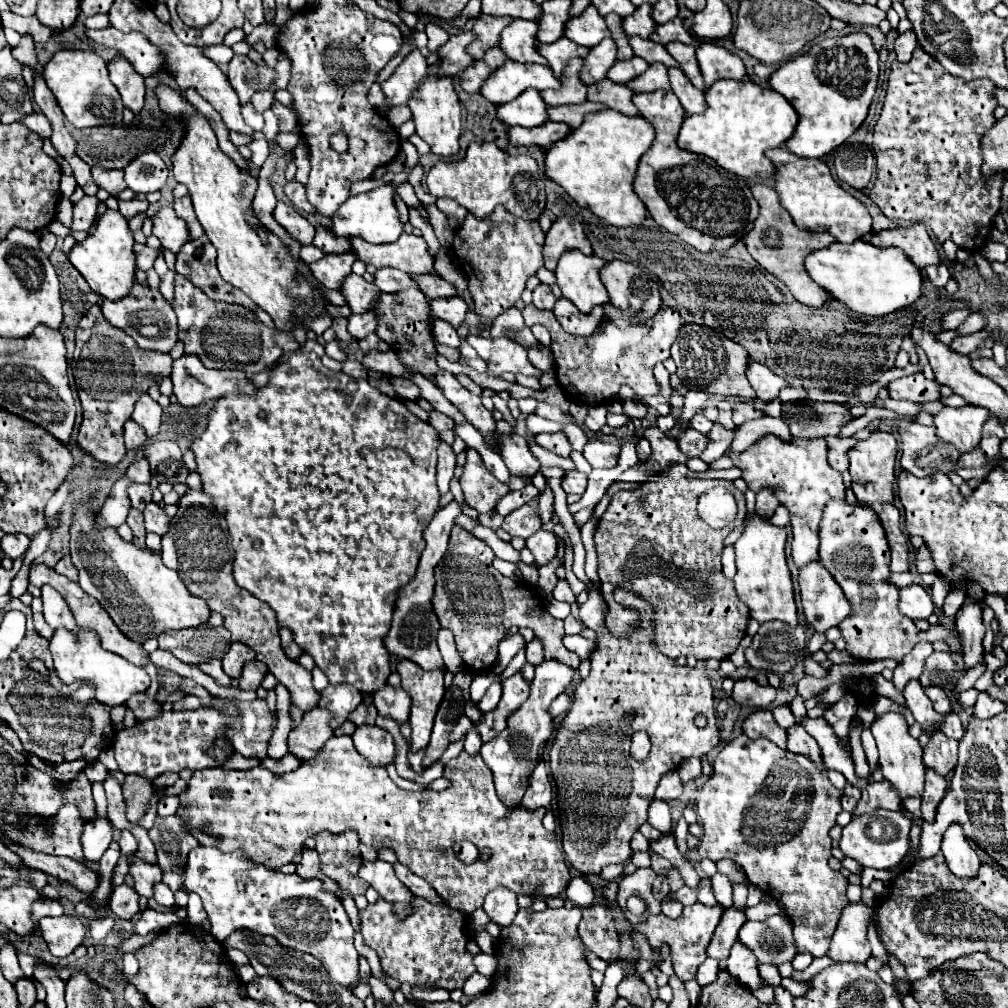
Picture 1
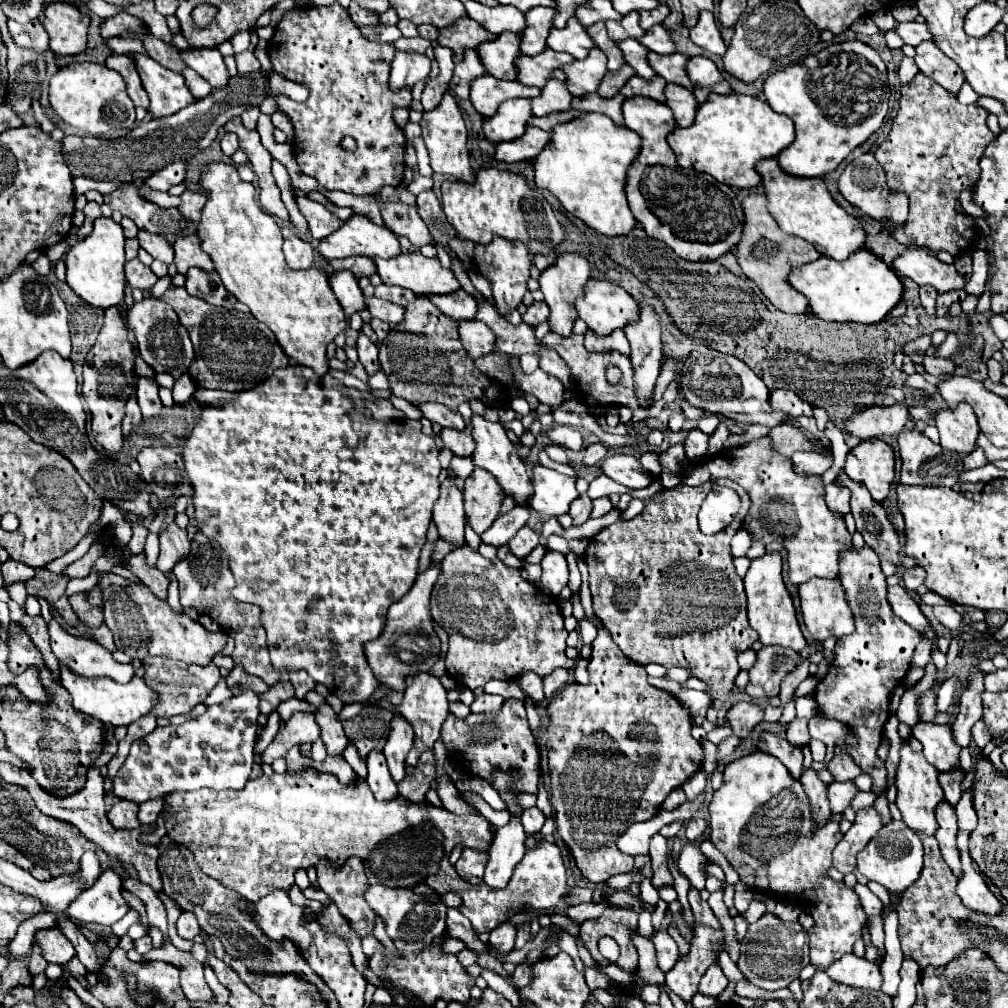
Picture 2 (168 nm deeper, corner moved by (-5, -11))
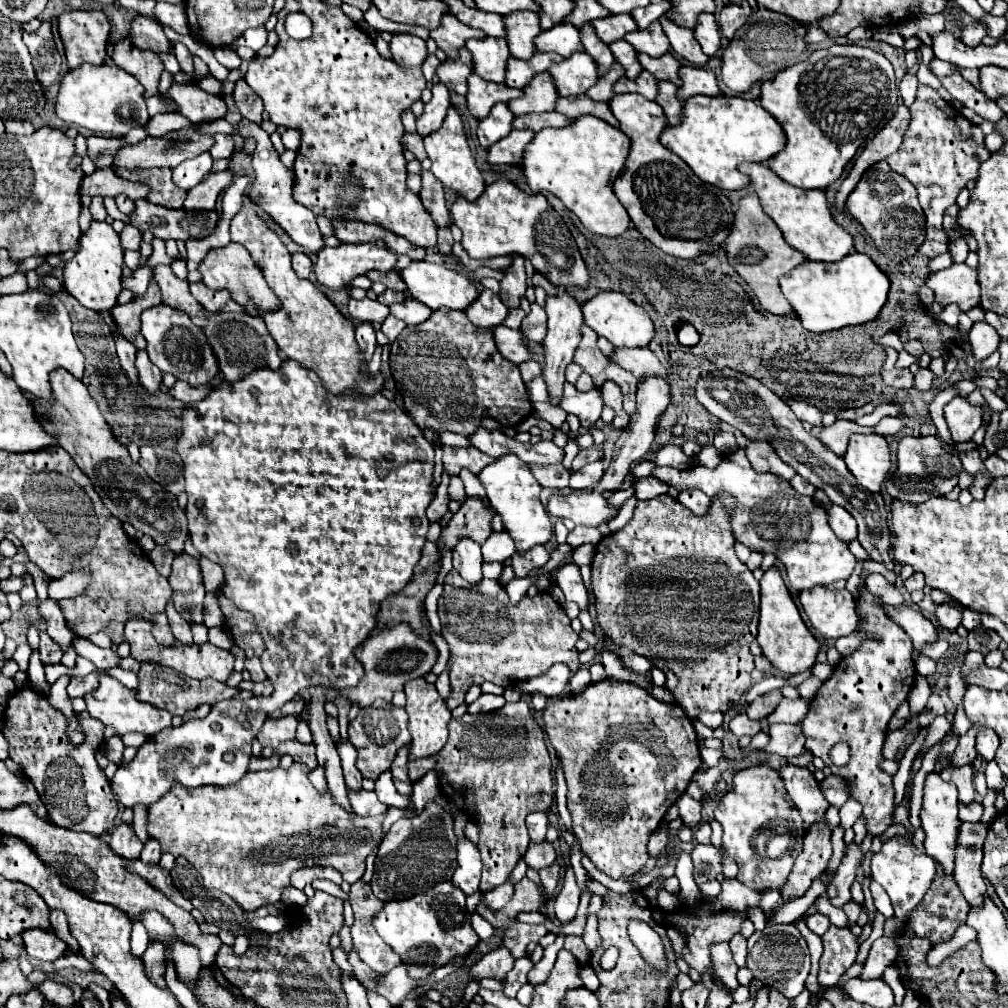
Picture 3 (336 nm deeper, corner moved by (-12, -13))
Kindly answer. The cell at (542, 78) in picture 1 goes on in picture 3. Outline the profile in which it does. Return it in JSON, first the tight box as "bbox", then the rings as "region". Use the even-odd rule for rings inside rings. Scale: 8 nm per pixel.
{"bbox":[466,73,522,119],"region":[[[472,73],[468,77],[468,93],[466,93],[466,105],[472,117],[476,119],[484,119],[488,117],[490,109],[494,103],[506,103],[510,99],[520,97],[522,89],[510,89],[504,83],[492,83],[492,81],[484,81],[482,77],[476,77],[476,73]]]}

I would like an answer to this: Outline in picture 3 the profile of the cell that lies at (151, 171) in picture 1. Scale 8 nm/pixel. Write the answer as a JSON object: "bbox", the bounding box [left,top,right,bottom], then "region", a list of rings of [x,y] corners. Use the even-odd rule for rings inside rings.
{"bbox":[174,153,212,191],"region":[[[202,153],[198,157],[186,159],[174,169],[174,185],[188,191],[194,185],[198,185],[210,173],[210,169],[212,169],[212,155],[210,153]]]}

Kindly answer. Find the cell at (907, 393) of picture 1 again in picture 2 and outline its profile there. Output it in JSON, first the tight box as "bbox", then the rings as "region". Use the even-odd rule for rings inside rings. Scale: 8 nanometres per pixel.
{"bbox":[847,401,911,439],"region":[[[897,401],[891,407],[879,405],[855,413],[847,419],[847,431],[857,439],[871,439],[883,435],[899,435],[905,423],[911,419],[909,401]]]}

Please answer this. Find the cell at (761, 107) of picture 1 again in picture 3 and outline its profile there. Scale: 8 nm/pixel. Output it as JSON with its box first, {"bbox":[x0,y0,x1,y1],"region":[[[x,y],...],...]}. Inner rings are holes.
{"bbox":[660,95,784,189],"region":[[[694,95],[682,107],[680,125],[666,127],[660,135],[660,143],[688,163],[704,183],[720,189],[744,189],[748,185],[748,177],[736,169],[738,163],[762,163],[780,153],[780,149],[784,149],[784,131],[756,101],[724,95]]]}

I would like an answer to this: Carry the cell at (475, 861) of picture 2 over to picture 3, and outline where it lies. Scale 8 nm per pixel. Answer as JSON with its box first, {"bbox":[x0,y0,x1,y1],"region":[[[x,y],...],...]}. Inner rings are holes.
{"bbox":[408,701,554,891],"region":[[[524,701],[506,703],[498,711],[492,713],[478,713],[470,715],[464,713],[460,719],[452,719],[448,725],[448,743],[436,757],[424,757],[408,763],[408,775],[412,781],[418,781],[428,771],[436,771],[442,795],[450,799],[458,811],[466,813],[474,823],[480,827],[478,849],[482,853],[482,881],[480,891],[492,891],[496,885],[502,885],[518,859],[526,853],[530,837],[524,825],[524,817],[532,811],[546,811],[554,803],[554,789],[552,789],[552,759],[546,747],[546,735],[542,727],[534,721],[530,707]]]}

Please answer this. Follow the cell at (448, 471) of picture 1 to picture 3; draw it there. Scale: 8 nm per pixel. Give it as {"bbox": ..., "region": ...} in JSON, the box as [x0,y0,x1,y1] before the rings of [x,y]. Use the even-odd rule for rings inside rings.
{"bbox":[452,541,482,585],"region":[[[460,541],[452,551],[452,563],[460,577],[470,585],[478,585],[482,581],[482,553],[480,545],[476,545],[474,541]]]}

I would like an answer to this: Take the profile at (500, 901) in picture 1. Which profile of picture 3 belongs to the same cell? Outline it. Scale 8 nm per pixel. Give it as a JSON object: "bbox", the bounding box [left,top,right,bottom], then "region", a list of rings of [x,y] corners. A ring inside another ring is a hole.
{"bbox":[468,947,514,981],"region":[[[496,947],[488,955],[484,955],[476,965],[472,965],[472,969],[468,971],[468,975],[474,981],[482,981],[482,979],[504,981],[506,979],[506,973],[512,967],[514,967],[514,959],[508,957],[508,949]]]}

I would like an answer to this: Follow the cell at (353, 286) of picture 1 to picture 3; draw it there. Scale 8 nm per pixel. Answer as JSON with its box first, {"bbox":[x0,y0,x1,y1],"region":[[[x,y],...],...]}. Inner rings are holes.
{"bbox":[390,297,432,325],"region":[[[406,297],[402,303],[394,303],[390,307],[390,313],[394,317],[402,319],[406,325],[418,325],[432,315],[432,309],[416,299],[412,299],[412,297]]]}

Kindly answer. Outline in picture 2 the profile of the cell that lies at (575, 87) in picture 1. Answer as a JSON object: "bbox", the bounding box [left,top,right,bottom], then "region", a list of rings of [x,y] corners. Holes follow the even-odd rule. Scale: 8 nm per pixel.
{"bbox":[531,69,573,117],"region":[[[559,69],[553,73],[553,79],[549,79],[549,83],[541,89],[541,95],[531,99],[533,115],[541,117],[555,111],[569,111],[571,101],[573,95],[567,89],[567,75]]]}

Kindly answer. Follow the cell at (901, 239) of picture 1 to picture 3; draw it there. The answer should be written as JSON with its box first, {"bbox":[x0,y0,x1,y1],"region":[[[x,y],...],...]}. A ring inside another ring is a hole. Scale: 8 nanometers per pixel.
{"bbox":[926,263,980,313],"region":[[[954,263],[926,277],[926,285],[934,289],[938,303],[942,307],[956,303],[964,313],[980,305],[980,283],[978,271],[970,269],[966,263]]]}

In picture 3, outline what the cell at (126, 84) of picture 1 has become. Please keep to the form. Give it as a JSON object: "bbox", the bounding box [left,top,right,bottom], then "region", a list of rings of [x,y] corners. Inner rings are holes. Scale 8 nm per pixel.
{"bbox":[112,37,164,97],"region":[[[126,37],[126,39],[120,39],[114,43],[112,61],[118,67],[122,67],[126,73],[132,73],[134,77],[140,79],[140,83],[146,89],[144,97],[158,95],[158,79],[160,79],[160,73],[164,71],[164,65],[162,65],[158,53],[136,49],[132,45],[130,37]]]}

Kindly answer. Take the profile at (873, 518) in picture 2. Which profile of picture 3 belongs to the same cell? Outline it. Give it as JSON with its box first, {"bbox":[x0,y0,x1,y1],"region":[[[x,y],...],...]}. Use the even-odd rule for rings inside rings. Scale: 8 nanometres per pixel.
{"bbox":[696,373,894,569],"region":[[[710,373],[708,377],[702,377],[696,385],[696,397],[698,401],[720,421],[732,425],[734,429],[742,431],[742,435],[750,441],[768,441],[778,457],[796,469],[796,473],[814,485],[816,489],[822,489],[828,499],[834,505],[842,505],[856,521],[858,521],[858,541],[868,551],[868,557],[876,562],[883,563],[886,569],[894,569],[891,551],[891,532],[888,529],[888,513],[886,505],[880,493],[868,493],[866,489],[860,489],[852,473],[848,473],[848,467],[844,465],[842,457],[836,457],[830,449],[824,449],[816,437],[812,437],[808,431],[804,431],[802,423],[796,419],[792,409],[776,397],[770,389],[766,389],[758,379],[748,379],[740,375],[738,379],[730,377],[712,377],[716,373]]]}

